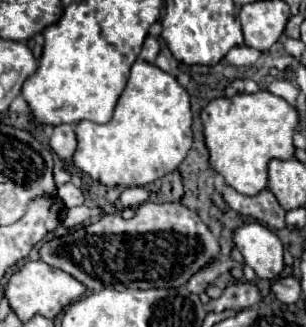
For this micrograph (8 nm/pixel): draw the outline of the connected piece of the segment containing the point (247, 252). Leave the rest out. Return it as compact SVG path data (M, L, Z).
M257 221L235 231L235 245L259 279L273 281L285 267L281 239Z

